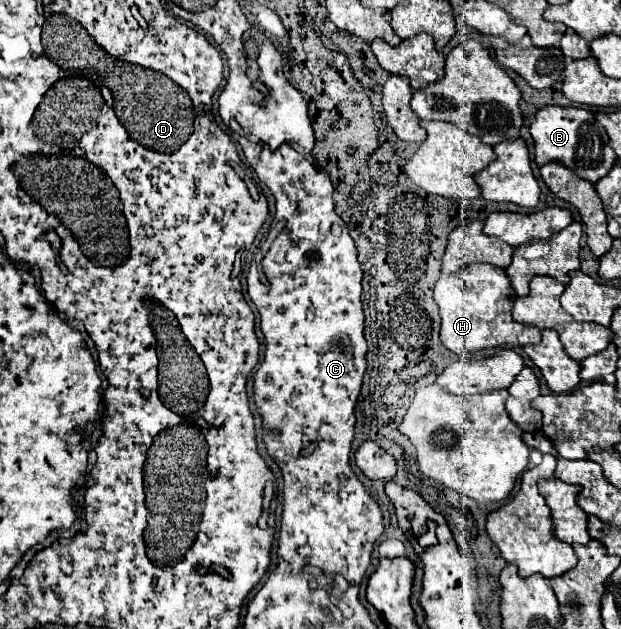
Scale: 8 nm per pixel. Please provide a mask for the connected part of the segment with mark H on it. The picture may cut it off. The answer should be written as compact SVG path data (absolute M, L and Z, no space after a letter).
M471 264L457 274L441 274L435 284L433 298L441 314L441 342L455 354L469 356L487 348L515 348L539 344L541 330L517 324L511 318L515 290L509 284L505 270L491 264Z

